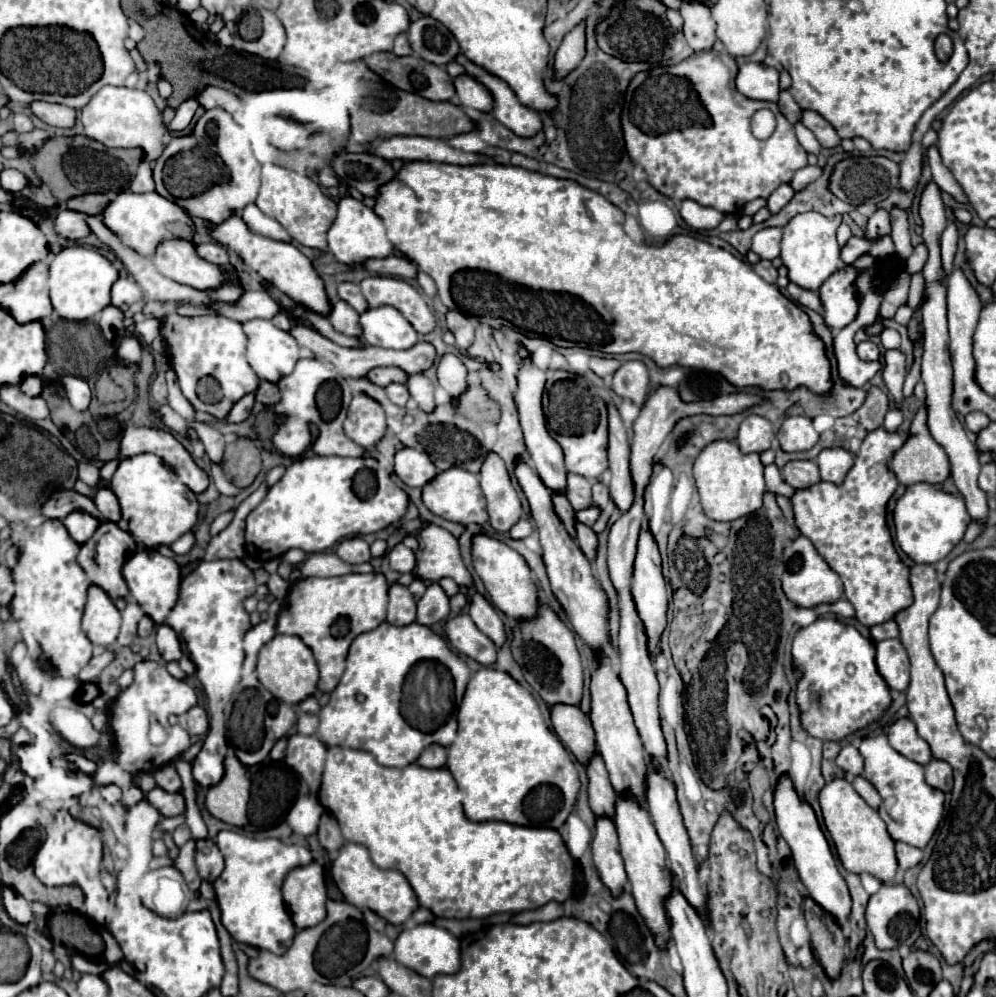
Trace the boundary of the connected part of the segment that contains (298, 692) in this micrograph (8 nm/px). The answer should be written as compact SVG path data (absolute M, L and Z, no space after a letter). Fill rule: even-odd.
M275 634L275 638L269 640L259 652L257 678L261 680L261 684L265 684L265 688L269 688L269 692L273 692L273 696L277 696L277 700L283 700L287 704L299 704L315 694L319 670L313 660L313 654L299 636Z

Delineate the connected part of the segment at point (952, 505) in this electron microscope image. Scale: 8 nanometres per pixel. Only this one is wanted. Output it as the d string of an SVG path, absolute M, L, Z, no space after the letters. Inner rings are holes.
M913 484L905 490L905 494L897 500L893 510L895 522L895 538L899 548L913 560L921 564L933 564L943 560L955 544L963 540L967 524L971 516L967 514L965 500L961 496L951 496L943 490L937 490L933 484Z

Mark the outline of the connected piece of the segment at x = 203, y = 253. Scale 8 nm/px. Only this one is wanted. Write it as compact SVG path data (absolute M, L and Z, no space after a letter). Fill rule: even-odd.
M217 242L197 244L197 246L195 246L195 252L197 252L197 256L201 256L203 260L213 262L213 264L217 264L217 266L223 266L223 264L229 262L227 250L225 250L221 244L217 244Z

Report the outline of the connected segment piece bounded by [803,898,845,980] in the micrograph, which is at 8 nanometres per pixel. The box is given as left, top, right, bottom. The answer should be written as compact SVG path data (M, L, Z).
M805 898L803 910L807 928L811 932L815 956L819 958L819 964L823 966L827 978L835 980L839 978L845 960L845 936L837 922L827 912L823 912L811 898Z

